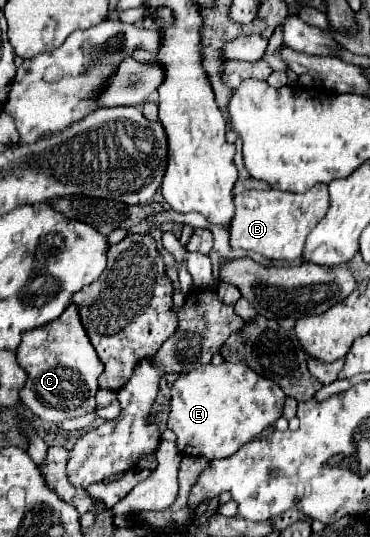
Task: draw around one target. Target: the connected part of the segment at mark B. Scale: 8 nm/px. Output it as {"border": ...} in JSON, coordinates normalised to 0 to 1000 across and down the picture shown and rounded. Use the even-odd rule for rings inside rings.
{"border":[[[859,341],[827,359],[784,356],[659,356],[632,367],[638,400],[622,415],[622,453],[665,467],[708,471],[735,486],[795,486],[816,479],[827,441],[892,385],[886,345]]]}

